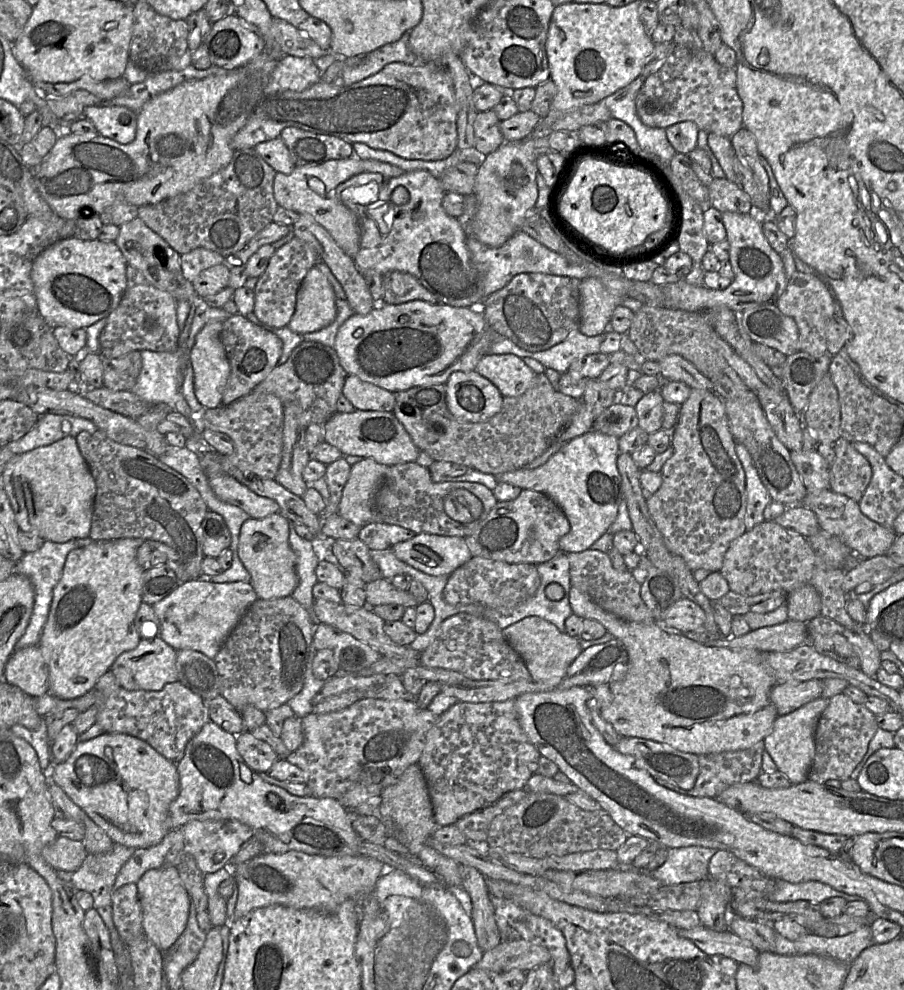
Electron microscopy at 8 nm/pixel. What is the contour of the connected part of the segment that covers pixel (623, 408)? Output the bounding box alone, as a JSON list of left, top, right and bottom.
[593,402,638,438]

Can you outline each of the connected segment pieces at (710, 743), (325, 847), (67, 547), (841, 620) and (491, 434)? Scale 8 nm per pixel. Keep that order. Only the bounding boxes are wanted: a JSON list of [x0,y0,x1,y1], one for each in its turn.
[[569,586,778,755],[169,721,362,857],[14,536,93,649],[719,520,857,628],[392,373,579,476]]

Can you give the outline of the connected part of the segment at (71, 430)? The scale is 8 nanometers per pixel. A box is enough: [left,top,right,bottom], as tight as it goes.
[6,414,100,454]

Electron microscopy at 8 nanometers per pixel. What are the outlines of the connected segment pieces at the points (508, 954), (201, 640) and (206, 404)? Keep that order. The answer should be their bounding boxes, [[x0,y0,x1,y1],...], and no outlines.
[[475,938,551,973],[153,579,258,659],[190,321,231,409]]

